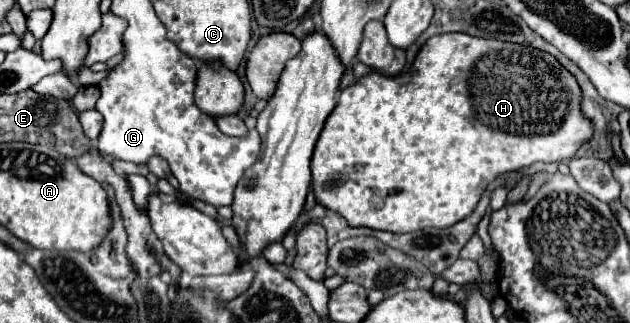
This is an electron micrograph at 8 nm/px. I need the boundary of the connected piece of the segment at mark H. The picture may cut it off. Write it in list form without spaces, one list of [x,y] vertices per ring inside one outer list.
[[[439,34],[429,38],[423,48],[419,50],[413,66],[399,76],[385,76],[379,72],[367,74],[357,80],[353,86],[345,88],[339,94],[339,102],[335,110],[329,114],[319,140],[315,144],[315,152],[311,158],[311,172],[313,172],[313,192],[321,206],[339,212],[349,226],[365,226],[375,230],[389,230],[389,232],[415,232],[423,228],[449,228],[459,220],[467,218],[479,204],[485,186],[495,182],[499,176],[507,172],[517,172],[525,166],[535,162],[561,162],[575,156],[575,152],[593,138],[593,124],[581,112],[583,92],[575,80],[575,76],[565,70],[559,60],[547,52],[541,52],[531,46],[503,42],[503,40],[489,40],[489,38],[475,38],[467,34]]]

